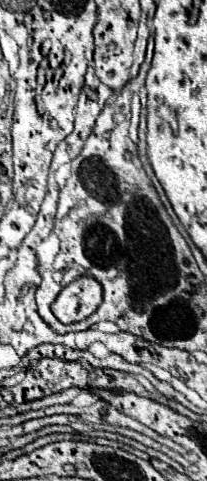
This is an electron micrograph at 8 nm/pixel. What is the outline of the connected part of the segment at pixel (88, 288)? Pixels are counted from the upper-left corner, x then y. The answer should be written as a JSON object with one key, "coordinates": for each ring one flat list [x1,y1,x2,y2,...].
{"coordinates":[[79,277,57,295,51,305,51,311,65,325,77,323,95,313,101,299,103,289,93,277]]}

